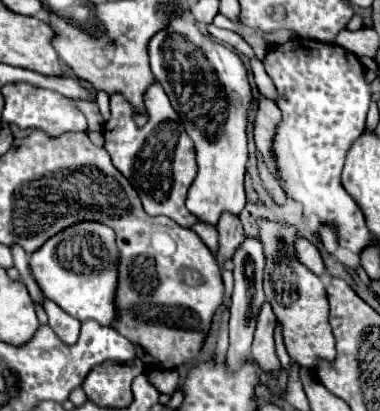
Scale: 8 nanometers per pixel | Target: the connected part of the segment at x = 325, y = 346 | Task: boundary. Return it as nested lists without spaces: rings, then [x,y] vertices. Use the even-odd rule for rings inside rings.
[[[260,221],[260,239],[266,253],[264,269],[264,293],[274,309],[278,323],[282,325],[284,347],[290,359],[300,367],[316,369],[318,361],[334,361],[336,341],[328,323],[328,299],[324,283],[310,269],[298,263],[294,255],[294,229],[280,223]]]

